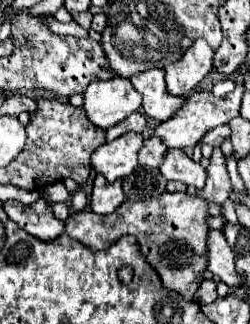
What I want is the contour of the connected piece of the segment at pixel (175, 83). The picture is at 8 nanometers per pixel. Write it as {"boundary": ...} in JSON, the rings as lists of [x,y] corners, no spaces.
{"boundary":[[[196,40],[180,60],[164,68],[168,92],[174,96],[186,96],[212,70],[212,56],[212,48],[204,40]]]}

